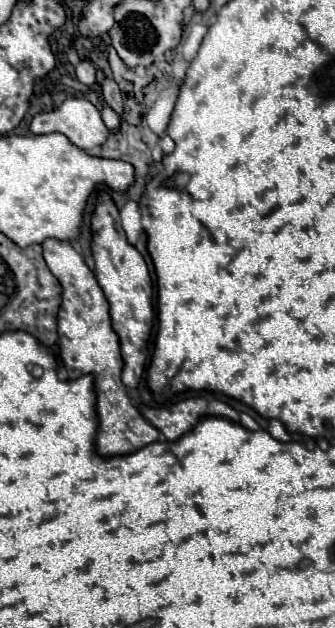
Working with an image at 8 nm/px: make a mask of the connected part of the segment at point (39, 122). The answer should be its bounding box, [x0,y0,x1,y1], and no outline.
[29,99,109,149]

